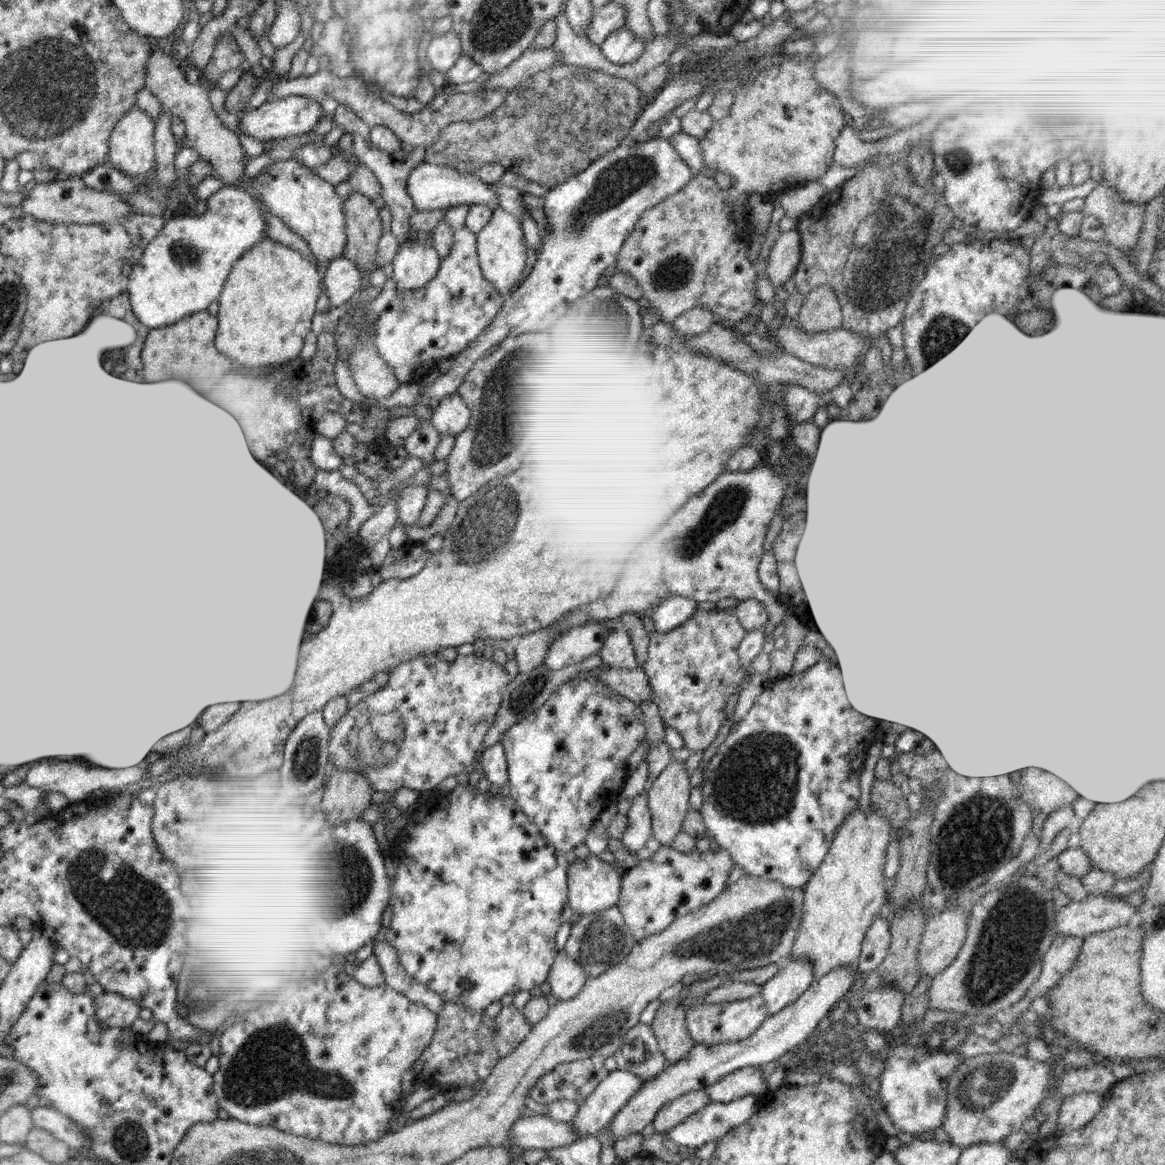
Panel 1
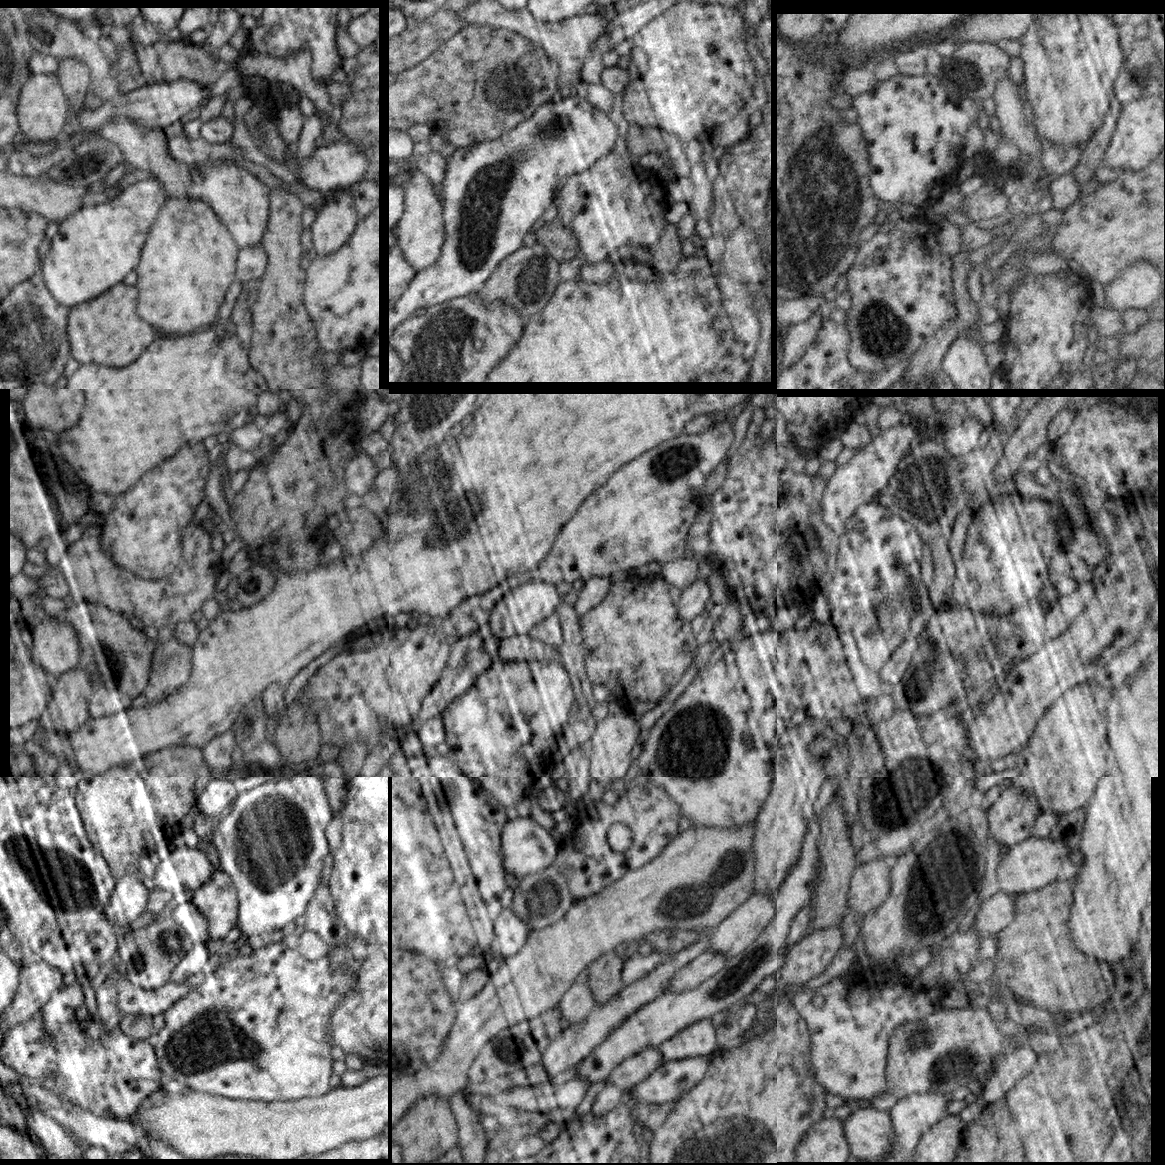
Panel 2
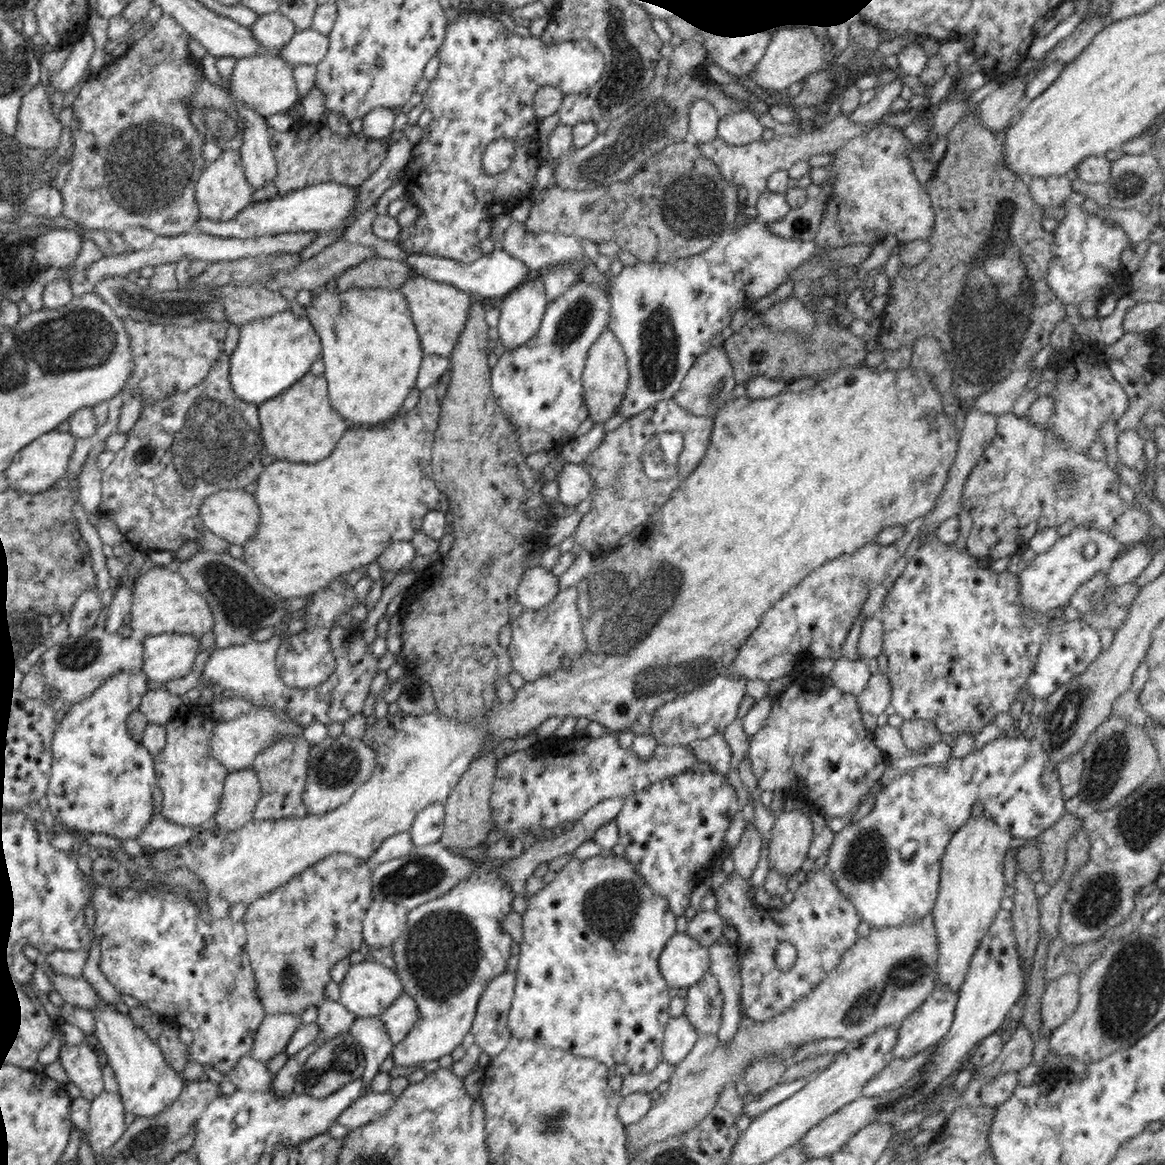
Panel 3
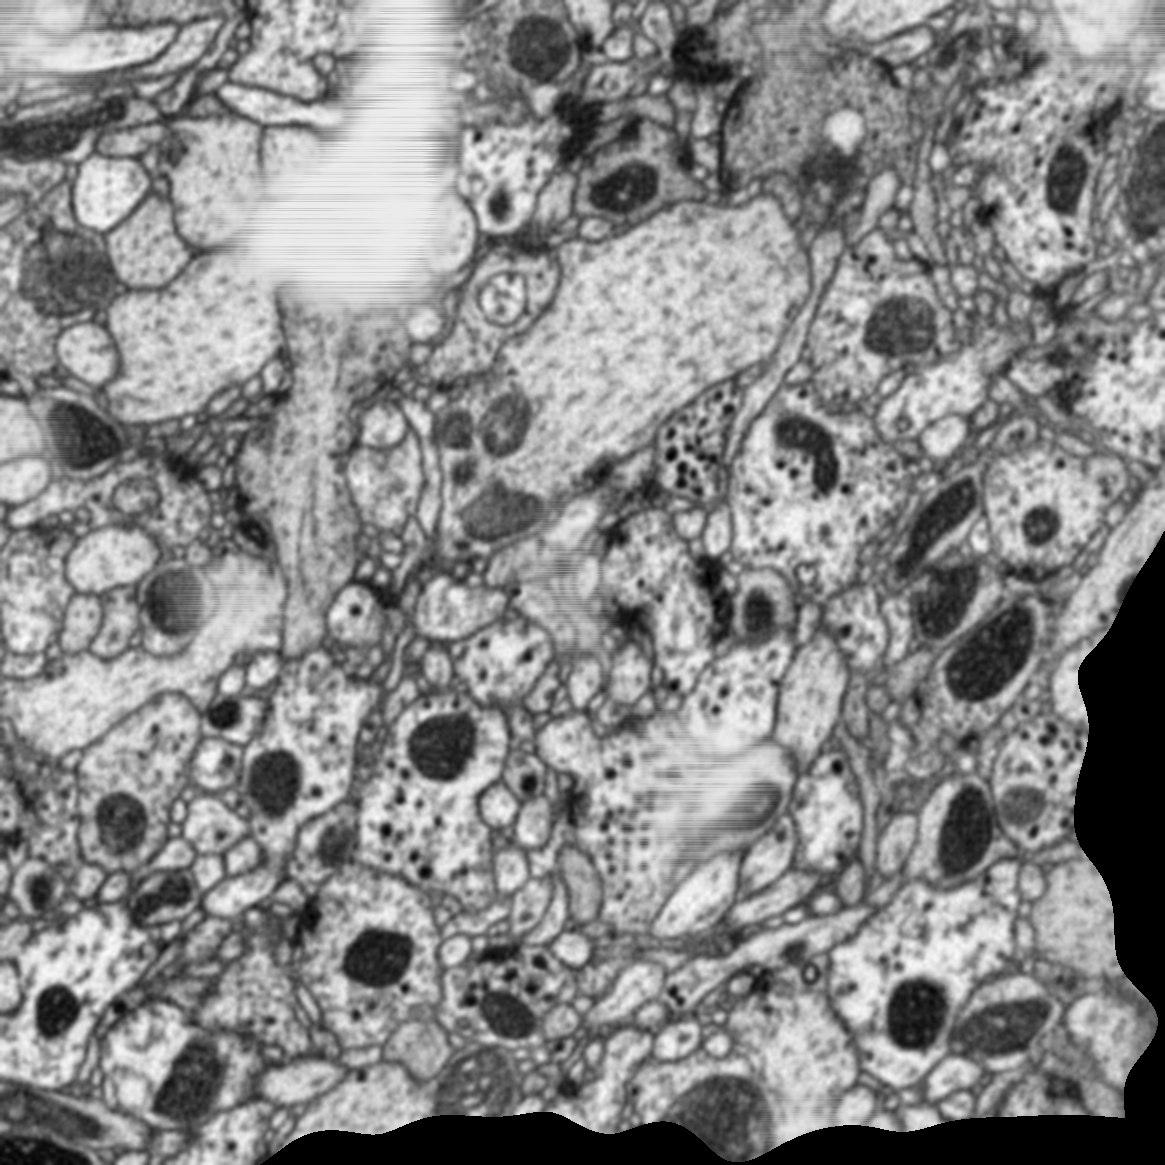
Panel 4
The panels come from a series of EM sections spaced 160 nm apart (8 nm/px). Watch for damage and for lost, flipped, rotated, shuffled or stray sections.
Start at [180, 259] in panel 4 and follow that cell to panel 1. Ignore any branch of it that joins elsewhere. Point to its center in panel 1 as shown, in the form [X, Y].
[181, 356]

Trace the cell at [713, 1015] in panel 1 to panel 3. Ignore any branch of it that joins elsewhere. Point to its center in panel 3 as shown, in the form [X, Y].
[898, 1072]

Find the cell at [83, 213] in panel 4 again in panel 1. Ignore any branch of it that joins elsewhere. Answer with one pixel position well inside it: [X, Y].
[184, 269]

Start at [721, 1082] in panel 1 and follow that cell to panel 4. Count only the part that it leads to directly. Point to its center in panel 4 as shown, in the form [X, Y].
[682, 990]

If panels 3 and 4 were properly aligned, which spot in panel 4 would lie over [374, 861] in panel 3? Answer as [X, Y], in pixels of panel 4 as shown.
[210, 695]

